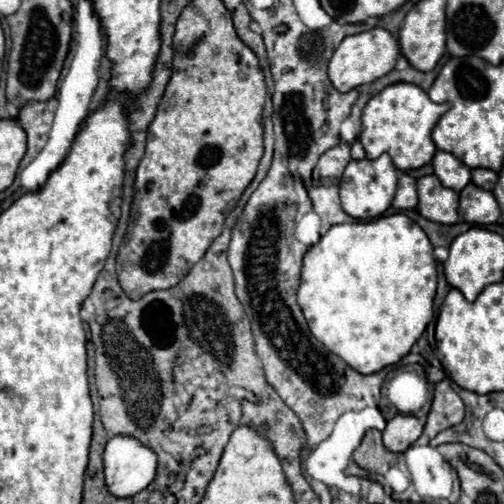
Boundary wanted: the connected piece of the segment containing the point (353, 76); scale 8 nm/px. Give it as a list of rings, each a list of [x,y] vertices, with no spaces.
[[[374,27],[370,31],[350,35],[338,45],[338,49],[334,51],[334,55],[328,63],[328,77],[340,93],[348,93],[364,83],[372,83],[372,81],[380,79],[382,75],[390,73],[396,67],[396,59],[398,59],[396,39],[386,29]]]

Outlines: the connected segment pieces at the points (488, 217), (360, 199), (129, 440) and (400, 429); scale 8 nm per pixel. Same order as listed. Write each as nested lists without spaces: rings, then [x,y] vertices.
[[[468,183],[459,194],[459,217],[476,225],[490,225],[500,219],[500,207],[490,191]]]
[[[384,153],[378,159],[360,159],[350,161],[342,179],[340,179],[340,203],[342,209],[354,219],[374,219],[380,217],[392,203],[396,193],[396,167],[392,165],[390,157]]]
[[[112,437],[104,449],[104,477],[108,491],[130,499],[146,489],[156,475],[156,453],[134,437]]]
[[[396,415],[384,429],[384,447],[392,453],[406,451],[422,435],[425,423],[426,416]]]

